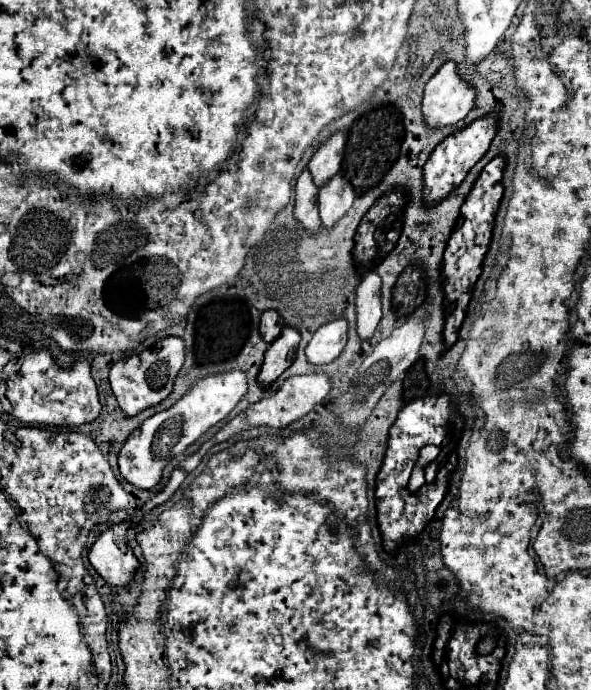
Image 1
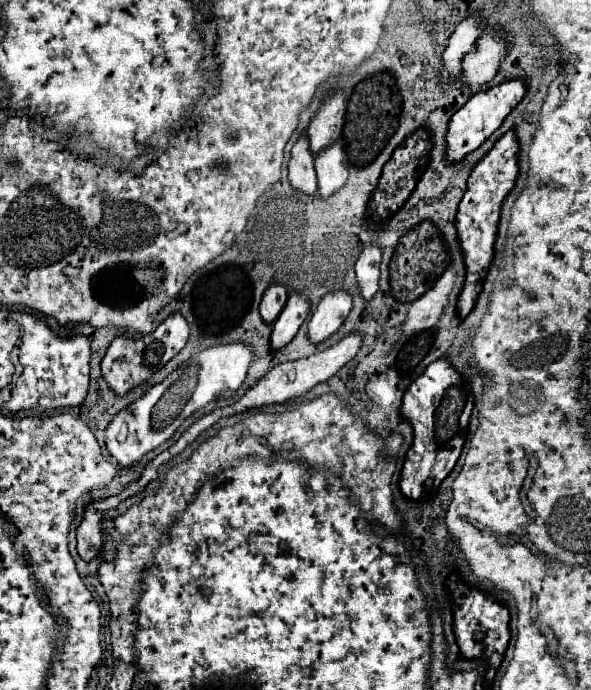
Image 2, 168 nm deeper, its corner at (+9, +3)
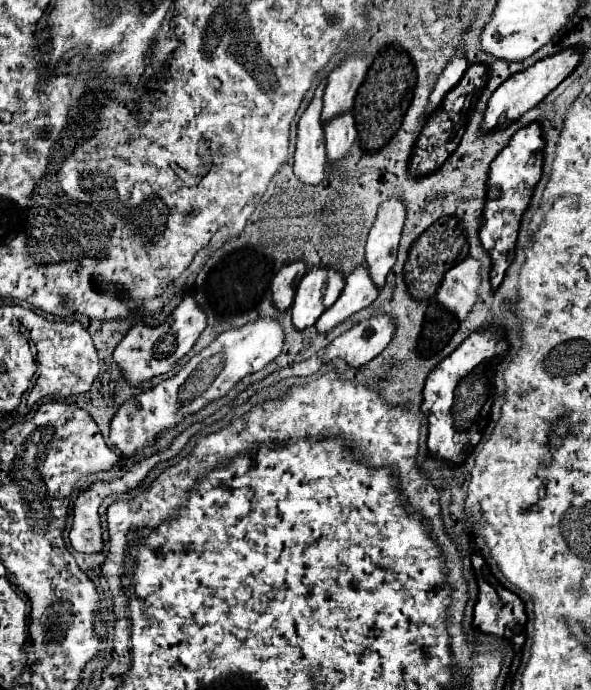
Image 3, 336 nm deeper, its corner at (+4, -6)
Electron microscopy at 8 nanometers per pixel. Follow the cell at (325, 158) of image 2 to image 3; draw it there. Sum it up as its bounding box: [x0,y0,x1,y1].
[325,113,357,167]

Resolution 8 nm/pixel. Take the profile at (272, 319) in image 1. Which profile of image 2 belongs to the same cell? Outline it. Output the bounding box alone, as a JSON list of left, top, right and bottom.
[260,284,288,324]

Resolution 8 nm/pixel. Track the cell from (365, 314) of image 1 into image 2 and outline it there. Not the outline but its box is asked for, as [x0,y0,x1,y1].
[356,244,382,300]

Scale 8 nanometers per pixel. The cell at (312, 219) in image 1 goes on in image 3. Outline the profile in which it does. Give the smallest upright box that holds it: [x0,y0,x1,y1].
[295,81,325,185]

